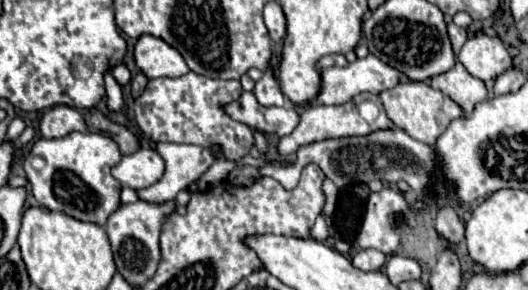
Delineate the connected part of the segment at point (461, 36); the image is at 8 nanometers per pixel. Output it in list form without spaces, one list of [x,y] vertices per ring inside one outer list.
[[[454,22],[448,24],[448,34],[450,34],[450,40],[452,40],[452,48],[454,48],[454,54],[460,52],[460,48],[464,46],[464,42],[468,40],[468,34],[464,28],[458,28]]]

